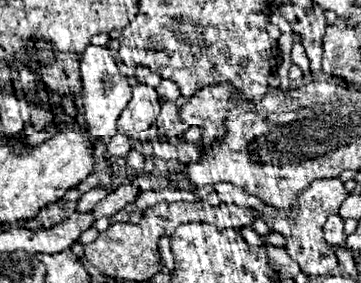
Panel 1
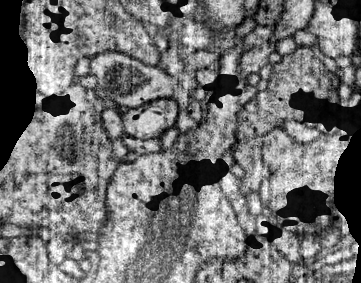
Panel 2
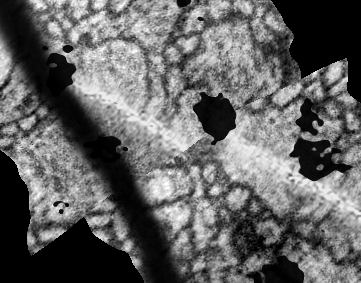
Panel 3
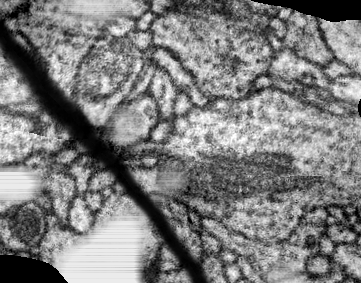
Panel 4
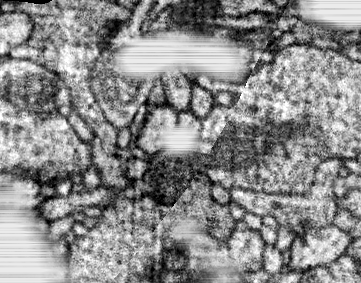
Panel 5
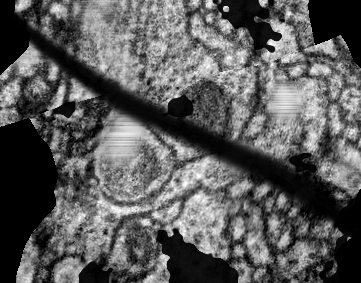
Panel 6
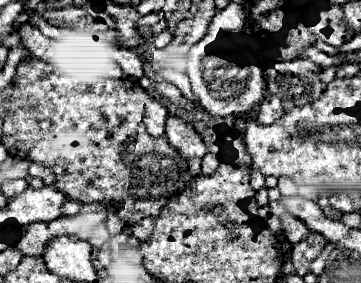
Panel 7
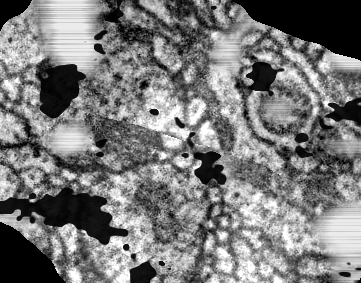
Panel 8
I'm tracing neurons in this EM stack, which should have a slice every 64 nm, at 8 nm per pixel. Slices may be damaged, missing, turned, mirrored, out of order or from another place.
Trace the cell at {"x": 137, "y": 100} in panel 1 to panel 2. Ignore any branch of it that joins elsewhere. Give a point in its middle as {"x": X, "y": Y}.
{"x": 157, "y": 119}

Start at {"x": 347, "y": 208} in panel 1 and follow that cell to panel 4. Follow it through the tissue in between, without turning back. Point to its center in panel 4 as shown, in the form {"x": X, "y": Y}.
{"x": 339, "y": 234}

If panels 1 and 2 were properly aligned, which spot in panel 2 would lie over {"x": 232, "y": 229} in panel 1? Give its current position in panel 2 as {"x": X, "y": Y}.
{"x": 261, "y": 186}

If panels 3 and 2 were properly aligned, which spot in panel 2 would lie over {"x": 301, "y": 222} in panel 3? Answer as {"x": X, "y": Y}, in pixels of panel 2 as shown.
{"x": 247, "y": 26}

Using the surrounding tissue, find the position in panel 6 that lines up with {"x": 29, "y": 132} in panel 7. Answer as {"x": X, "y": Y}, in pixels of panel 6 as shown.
{"x": 157, "y": 11}

